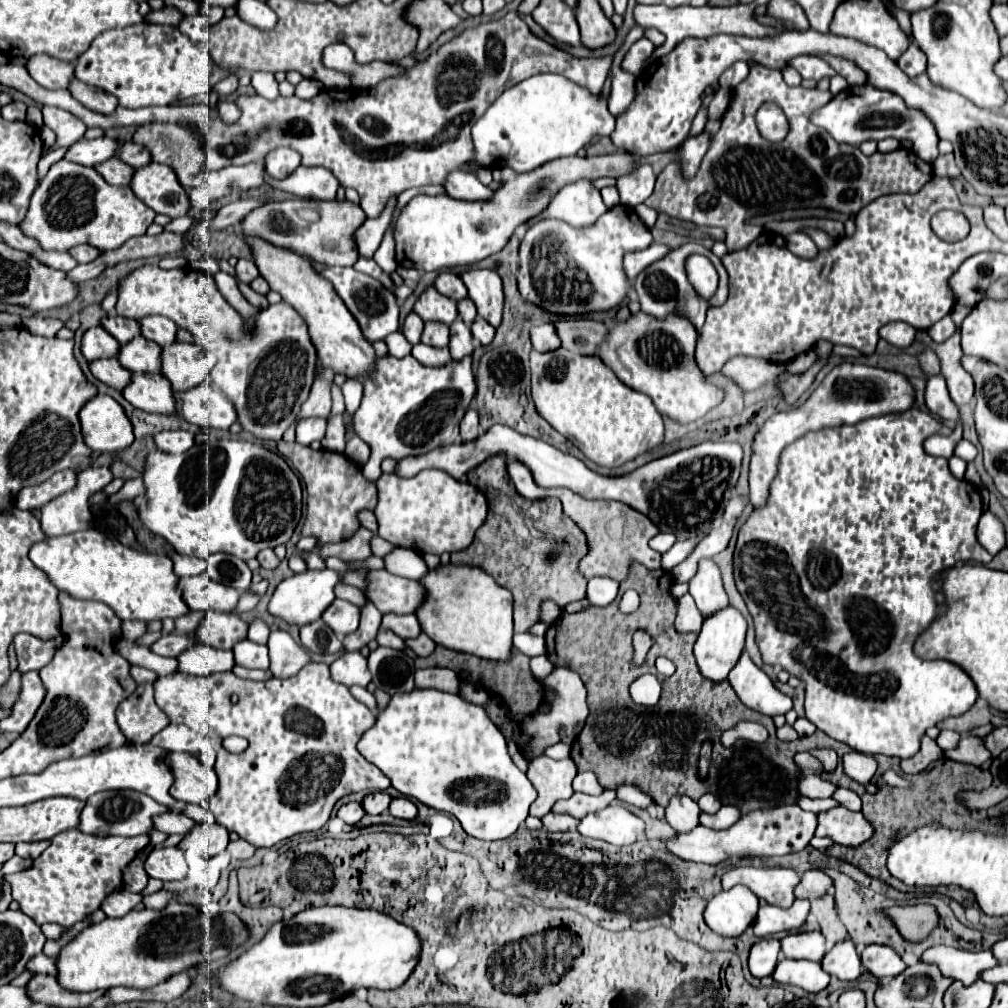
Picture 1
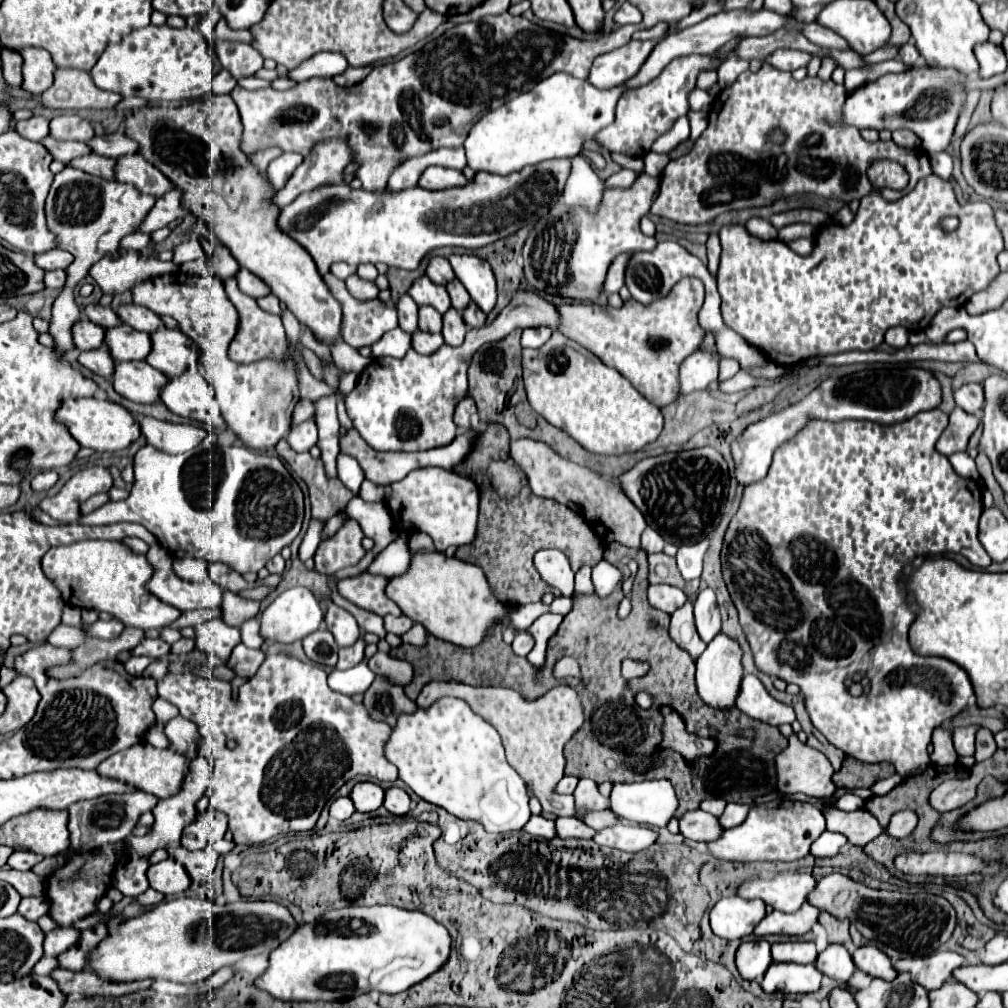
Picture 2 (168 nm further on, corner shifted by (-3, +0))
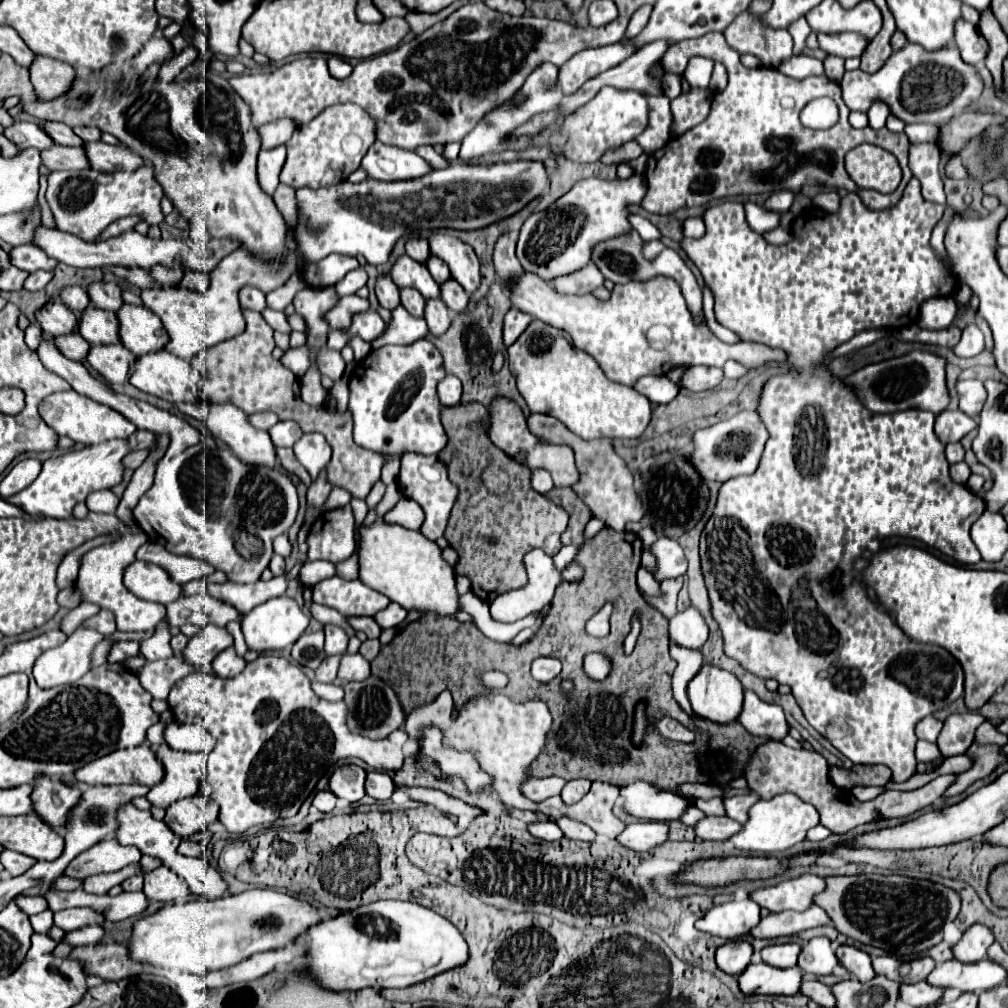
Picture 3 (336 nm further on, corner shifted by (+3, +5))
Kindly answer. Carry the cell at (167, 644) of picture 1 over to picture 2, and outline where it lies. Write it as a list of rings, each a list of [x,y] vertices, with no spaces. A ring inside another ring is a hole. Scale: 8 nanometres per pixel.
[[[160,637],[158,639],[144,639],[138,647],[132,649],[132,655],[146,655],[146,657],[152,657],[152,659],[166,657],[168,653],[170,653],[170,647]]]

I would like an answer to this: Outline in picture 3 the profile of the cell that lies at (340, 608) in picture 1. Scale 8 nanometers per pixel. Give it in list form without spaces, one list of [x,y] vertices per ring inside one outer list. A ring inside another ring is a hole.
[[[324,626],[324,632],[326,632],[326,644],[324,644],[324,652],[326,656],[336,656],[336,654],[344,654],[346,652],[346,646],[348,646],[348,636],[342,628],[338,626]]]

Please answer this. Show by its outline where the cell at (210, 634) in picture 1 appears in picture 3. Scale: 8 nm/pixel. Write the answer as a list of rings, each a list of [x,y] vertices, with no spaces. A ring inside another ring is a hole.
[[[208,624],[194,638],[188,640],[186,648],[182,650],[182,658],[192,666],[202,668],[230,646],[232,646],[232,636],[224,628]]]

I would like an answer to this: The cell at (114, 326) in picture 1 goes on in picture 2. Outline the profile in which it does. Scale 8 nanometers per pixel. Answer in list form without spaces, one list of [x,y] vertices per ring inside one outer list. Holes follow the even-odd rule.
[[[88,305],[86,317],[104,329],[112,329],[112,327],[118,327],[122,323],[120,317],[110,307],[102,307],[102,305]]]

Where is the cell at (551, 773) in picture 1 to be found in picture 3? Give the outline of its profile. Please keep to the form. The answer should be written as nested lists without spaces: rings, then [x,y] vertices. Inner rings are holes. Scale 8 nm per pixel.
[[[558,776],[530,778],[520,786],[520,792],[534,802],[542,802],[546,798],[560,795],[560,790],[564,788],[564,784],[566,784],[566,780]]]

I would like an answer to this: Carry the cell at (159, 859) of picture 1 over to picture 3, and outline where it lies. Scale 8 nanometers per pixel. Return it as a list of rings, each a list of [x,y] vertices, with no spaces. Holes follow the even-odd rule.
[[[166,866],[144,874],[144,894],[148,900],[174,902],[188,896],[186,884]]]

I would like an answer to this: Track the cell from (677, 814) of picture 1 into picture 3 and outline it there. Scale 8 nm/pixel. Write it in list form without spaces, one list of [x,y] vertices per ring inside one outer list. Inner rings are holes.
[[[706,816],[696,824],[696,834],[702,840],[728,840],[742,830],[742,824],[728,816]]]

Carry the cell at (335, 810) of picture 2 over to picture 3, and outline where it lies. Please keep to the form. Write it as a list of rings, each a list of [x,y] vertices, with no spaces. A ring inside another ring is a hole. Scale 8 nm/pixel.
[[[322,790],[322,792],[316,792],[312,804],[320,810],[320,812],[332,812],[336,808],[336,796],[332,796],[332,792],[328,790]]]

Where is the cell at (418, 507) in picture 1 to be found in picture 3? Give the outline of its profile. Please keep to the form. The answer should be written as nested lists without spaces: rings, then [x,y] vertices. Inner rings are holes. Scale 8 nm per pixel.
[[[412,452],[404,454],[400,474],[398,474],[398,486],[400,486],[400,492],[404,496],[416,500],[426,514],[426,520],[424,520],[420,532],[428,540],[438,540],[446,530],[448,516],[450,516],[450,510],[452,510],[452,504],[454,504],[456,492],[458,492],[458,488],[448,480],[444,464],[440,464],[440,460],[436,456],[424,456],[424,454],[412,454]]]

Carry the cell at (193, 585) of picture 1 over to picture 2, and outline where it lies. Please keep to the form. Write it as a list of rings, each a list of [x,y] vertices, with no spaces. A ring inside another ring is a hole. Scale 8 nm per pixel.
[[[152,545],[146,557],[156,569],[154,577],[148,581],[148,589],[162,601],[174,605],[180,611],[218,609],[222,605],[222,587],[210,579],[192,583],[174,575],[172,555],[166,549]]]

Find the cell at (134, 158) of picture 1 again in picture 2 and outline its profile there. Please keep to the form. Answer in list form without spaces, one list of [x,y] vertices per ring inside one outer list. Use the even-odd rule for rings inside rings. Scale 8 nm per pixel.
[[[120,131],[112,133],[112,135],[94,137],[88,141],[88,145],[92,147],[94,153],[104,155],[104,157],[112,157],[112,159],[118,159],[124,155],[134,155],[138,151],[138,143]]]

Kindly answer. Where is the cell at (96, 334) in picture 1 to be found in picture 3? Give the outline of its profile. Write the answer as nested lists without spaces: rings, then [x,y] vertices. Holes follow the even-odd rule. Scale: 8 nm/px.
[[[58,300],[46,302],[42,308],[38,308],[36,320],[38,320],[42,332],[50,334],[50,336],[70,334],[72,330],[76,330],[76,324],[78,324],[76,314],[70,312],[70,308],[66,308],[64,304],[58,304]]]

